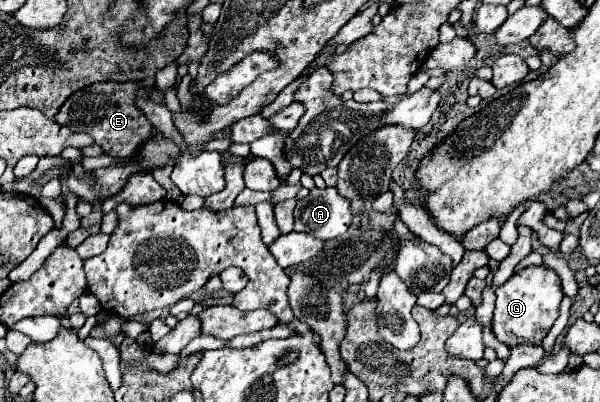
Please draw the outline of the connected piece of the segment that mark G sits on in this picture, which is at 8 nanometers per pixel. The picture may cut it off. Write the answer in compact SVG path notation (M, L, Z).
M534 265L514 273L500 289L496 289L496 311L492 319L492 331L496 339L506 343L508 347L520 343L540 345L558 317L562 297L562 283L554 269L546 265Z

